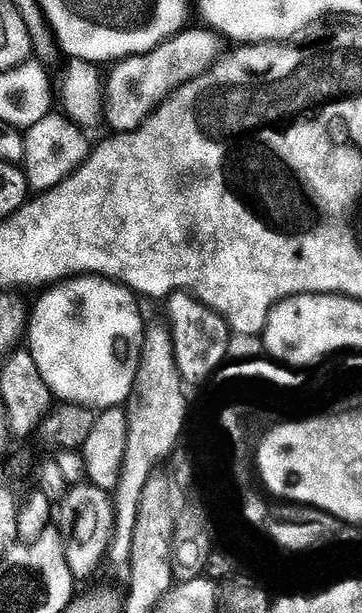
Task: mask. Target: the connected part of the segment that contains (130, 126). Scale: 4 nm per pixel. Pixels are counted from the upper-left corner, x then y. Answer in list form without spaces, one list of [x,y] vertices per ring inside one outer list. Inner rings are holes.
[[[189,27],[180,31],[171,39],[165,40],[163,44],[157,45],[152,52],[141,56],[130,56],[121,59],[115,65],[112,78],[106,82],[106,120],[112,123],[117,133],[133,132],[140,127],[157,107],[164,103],[173,92],[182,84],[203,76],[218,60],[221,59],[220,52],[221,37],[215,31],[207,27]]]

